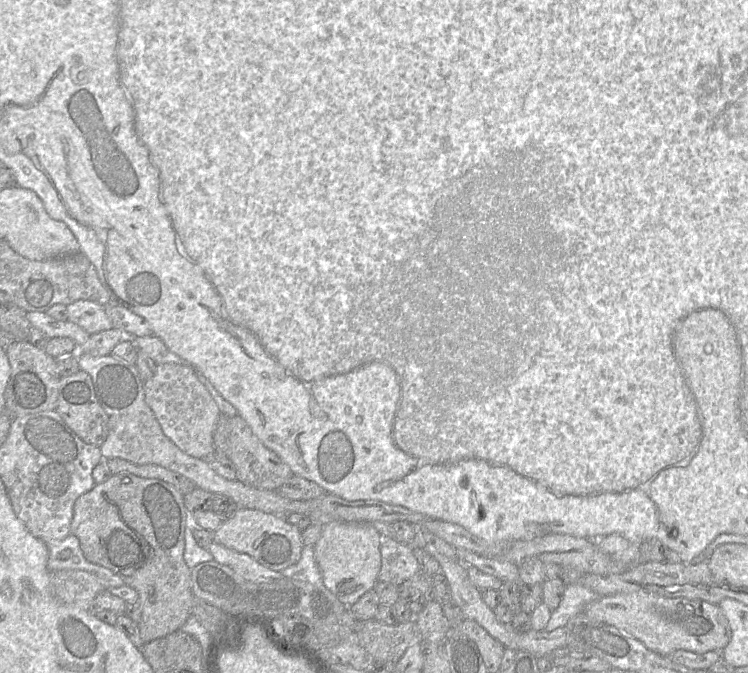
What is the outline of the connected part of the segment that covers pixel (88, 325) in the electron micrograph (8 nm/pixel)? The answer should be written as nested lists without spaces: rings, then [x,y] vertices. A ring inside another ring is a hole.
[[[77,300],[67,305],[68,320],[92,335],[113,328],[106,306],[90,300]]]

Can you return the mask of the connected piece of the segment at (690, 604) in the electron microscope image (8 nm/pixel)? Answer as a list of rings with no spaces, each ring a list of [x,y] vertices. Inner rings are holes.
[[[647,591],[617,593],[598,598],[583,613],[591,620],[616,627],[663,656],[676,650],[721,652],[731,639],[731,628],[719,605],[700,599],[668,598]]]

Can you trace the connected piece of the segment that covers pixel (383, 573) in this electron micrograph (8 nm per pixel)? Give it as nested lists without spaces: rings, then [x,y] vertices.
[[[383,538],[380,552],[379,582],[399,586],[404,581],[420,573],[419,564],[410,546],[398,543],[392,538]]]

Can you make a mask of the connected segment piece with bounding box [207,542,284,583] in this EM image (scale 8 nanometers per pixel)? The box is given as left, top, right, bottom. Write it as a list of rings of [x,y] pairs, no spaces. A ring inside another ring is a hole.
[[[212,542],[207,550],[215,562],[228,566],[250,582],[270,583],[284,577],[281,572],[272,571],[262,566],[248,554],[236,552],[215,542]]]

